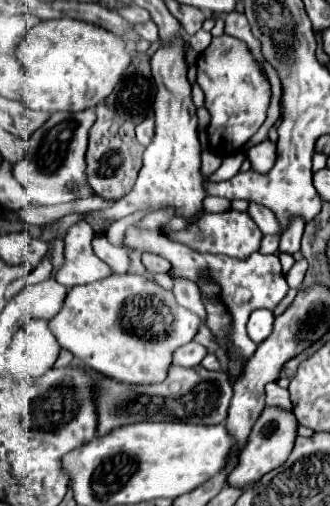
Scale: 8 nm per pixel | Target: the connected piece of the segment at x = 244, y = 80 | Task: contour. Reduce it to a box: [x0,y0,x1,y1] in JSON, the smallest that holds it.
[197,35,271,155]

